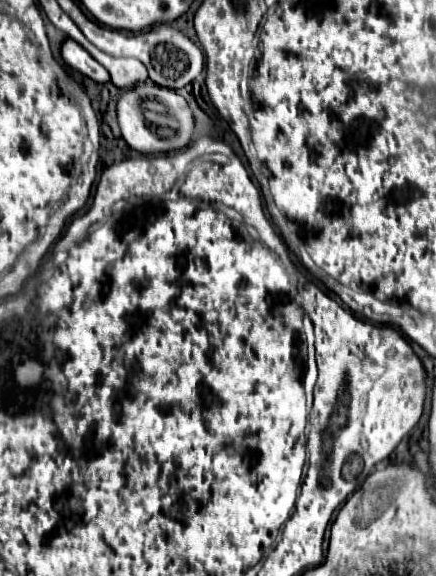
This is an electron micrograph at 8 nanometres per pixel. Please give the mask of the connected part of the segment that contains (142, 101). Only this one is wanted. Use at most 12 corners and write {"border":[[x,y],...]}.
{"border":[[141,83],[117,101],[127,145],[183,149],[193,113],[173,89]]}

